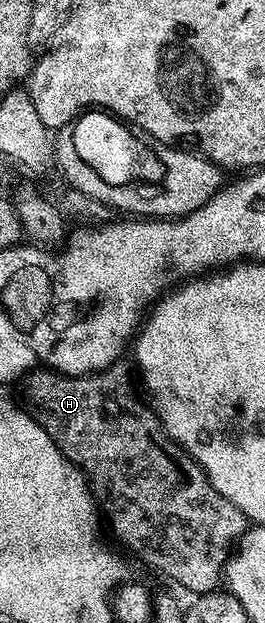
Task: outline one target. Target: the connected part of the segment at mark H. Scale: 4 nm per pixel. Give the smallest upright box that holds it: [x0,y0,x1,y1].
[21,361,249,596]

